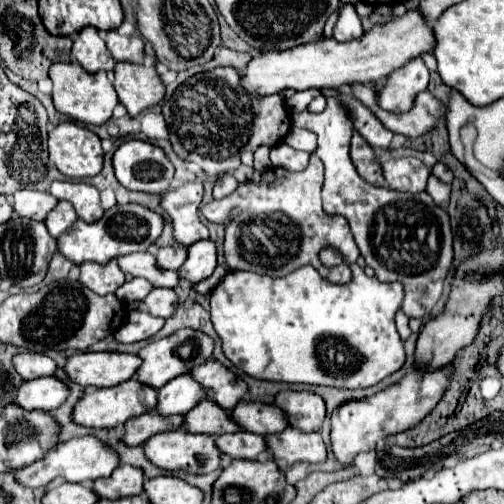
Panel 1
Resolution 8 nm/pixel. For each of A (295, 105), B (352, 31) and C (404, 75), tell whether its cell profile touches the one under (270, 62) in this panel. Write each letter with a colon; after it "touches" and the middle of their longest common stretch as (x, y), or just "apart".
A: touches (308, 88)
B: touches (347, 41)
C: touches (400, 67)

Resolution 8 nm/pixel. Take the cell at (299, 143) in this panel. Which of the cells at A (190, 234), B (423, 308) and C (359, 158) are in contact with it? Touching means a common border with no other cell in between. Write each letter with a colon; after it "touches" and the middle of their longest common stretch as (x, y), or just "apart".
A: apart
B: touches (308, 130)
C: apart

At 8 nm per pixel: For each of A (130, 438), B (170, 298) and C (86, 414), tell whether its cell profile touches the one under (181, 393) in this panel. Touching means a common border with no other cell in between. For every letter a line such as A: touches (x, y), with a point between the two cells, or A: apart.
A: touches (167, 416)
B: apart
C: touches (156, 399)

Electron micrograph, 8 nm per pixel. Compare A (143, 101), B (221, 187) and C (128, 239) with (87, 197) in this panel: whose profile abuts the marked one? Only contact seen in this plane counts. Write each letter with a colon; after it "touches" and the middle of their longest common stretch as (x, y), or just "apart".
A: apart
B: apart
C: touches (92, 221)

